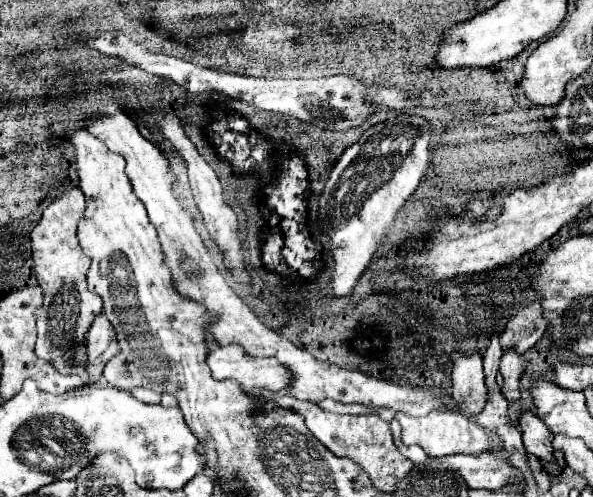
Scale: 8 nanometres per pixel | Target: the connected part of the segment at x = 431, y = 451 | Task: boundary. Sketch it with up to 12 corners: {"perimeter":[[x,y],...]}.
{"perimeter":[[456,409],[396,413],[404,445],[428,457],[492,451],[492,433]]}

